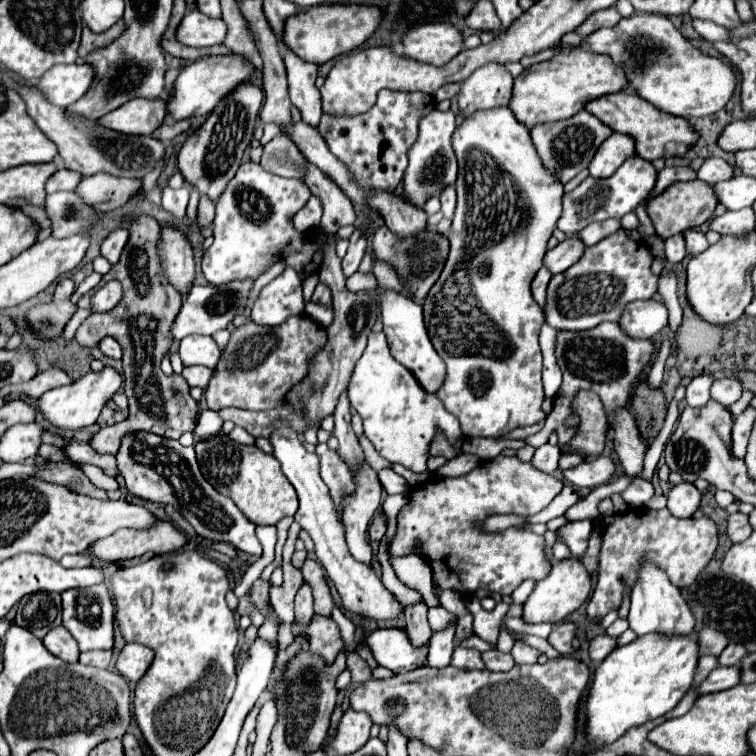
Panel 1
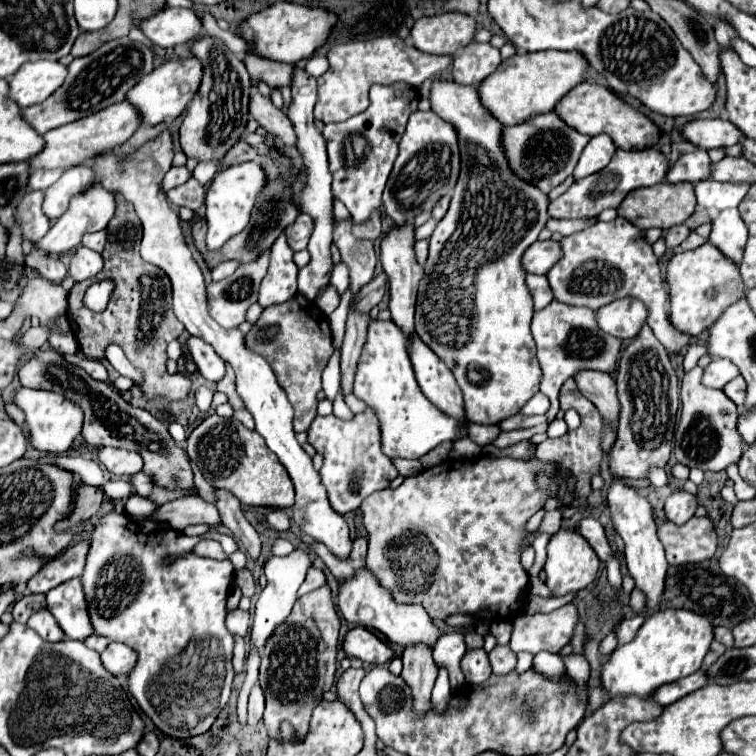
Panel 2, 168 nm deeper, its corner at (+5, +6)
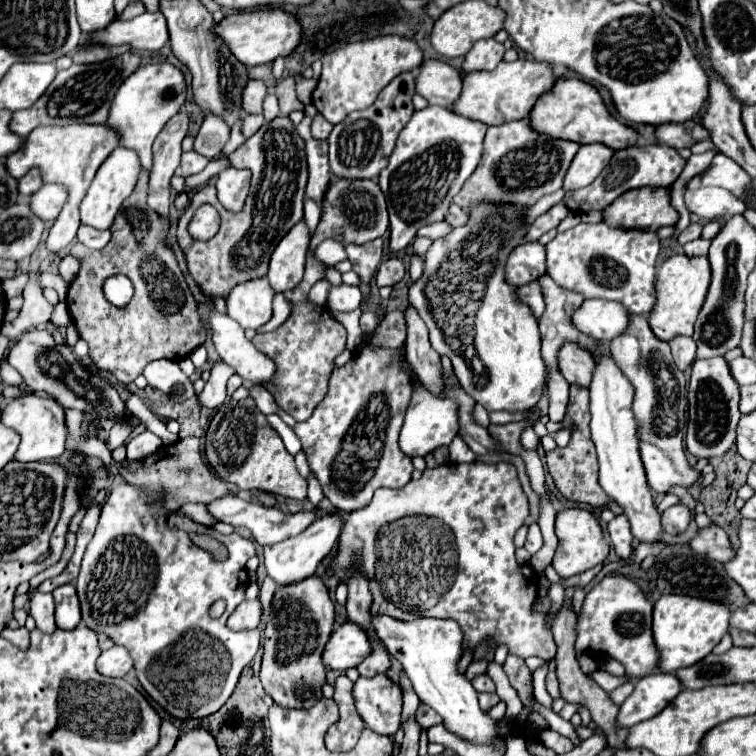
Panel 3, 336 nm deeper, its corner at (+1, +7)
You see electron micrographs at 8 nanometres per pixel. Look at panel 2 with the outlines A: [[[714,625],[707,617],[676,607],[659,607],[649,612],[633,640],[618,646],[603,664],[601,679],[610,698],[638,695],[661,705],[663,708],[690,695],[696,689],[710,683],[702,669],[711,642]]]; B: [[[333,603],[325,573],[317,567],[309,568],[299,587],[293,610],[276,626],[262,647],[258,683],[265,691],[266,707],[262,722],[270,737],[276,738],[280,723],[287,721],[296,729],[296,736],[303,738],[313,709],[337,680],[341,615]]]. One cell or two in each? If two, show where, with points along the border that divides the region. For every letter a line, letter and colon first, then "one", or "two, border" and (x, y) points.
A: two, border (701, 668), (690, 675), (661, 684), (649, 696), (650, 699)
B: two, border (326, 584), (312, 590), (298, 596)

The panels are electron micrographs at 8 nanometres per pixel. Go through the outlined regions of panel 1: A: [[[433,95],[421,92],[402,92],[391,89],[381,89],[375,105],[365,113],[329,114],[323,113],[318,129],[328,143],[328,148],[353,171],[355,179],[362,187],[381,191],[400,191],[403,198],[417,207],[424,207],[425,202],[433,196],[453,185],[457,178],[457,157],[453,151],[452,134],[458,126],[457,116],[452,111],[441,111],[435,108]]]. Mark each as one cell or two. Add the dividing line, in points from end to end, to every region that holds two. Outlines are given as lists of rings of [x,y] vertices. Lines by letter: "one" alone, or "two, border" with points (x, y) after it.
A: two, border (434, 108), (432, 107), (419, 121), (418, 133), (407, 151), (408, 164), (399, 189)

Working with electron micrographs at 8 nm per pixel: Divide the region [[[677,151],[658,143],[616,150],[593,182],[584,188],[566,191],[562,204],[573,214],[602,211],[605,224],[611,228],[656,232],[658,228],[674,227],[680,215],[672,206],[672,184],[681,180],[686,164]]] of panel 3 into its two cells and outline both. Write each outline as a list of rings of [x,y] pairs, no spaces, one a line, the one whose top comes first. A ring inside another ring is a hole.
[[[649,144],[649,146],[630,146],[622,150],[616,150],[613,157],[601,174],[584,188],[566,191],[562,204],[573,214],[586,214],[592,211],[603,211],[607,206],[618,199],[619,196],[632,189],[641,187],[672,187],[672,184],[681,180],[681,171],[686,160],[681,158],[676,148],[666,147],[661,144]]]
[[[641,187],[624,192],[602,211],[604,222],[611,228],[650,230],[674,227],[680,218],[679,211],[672,206],[672,187]]]

